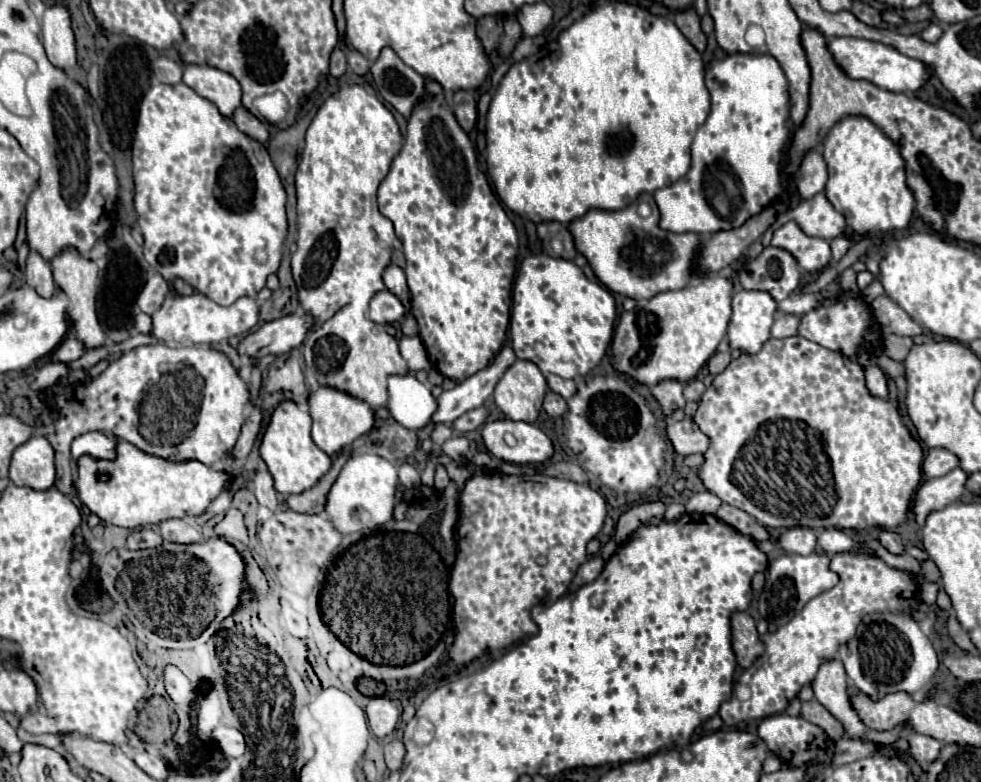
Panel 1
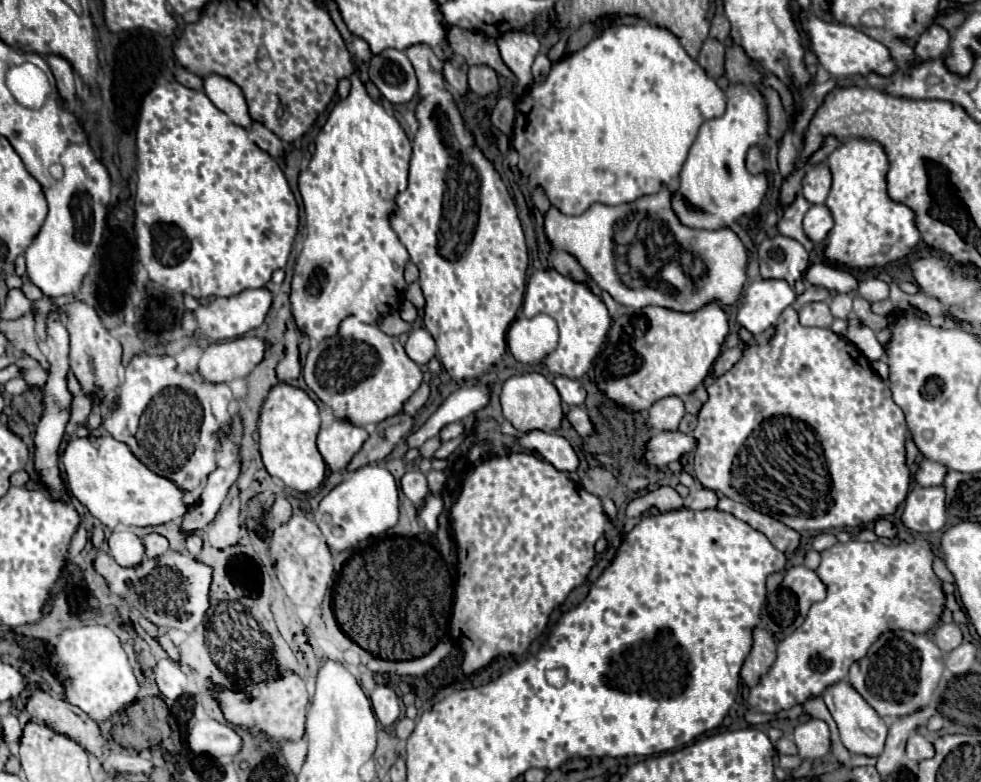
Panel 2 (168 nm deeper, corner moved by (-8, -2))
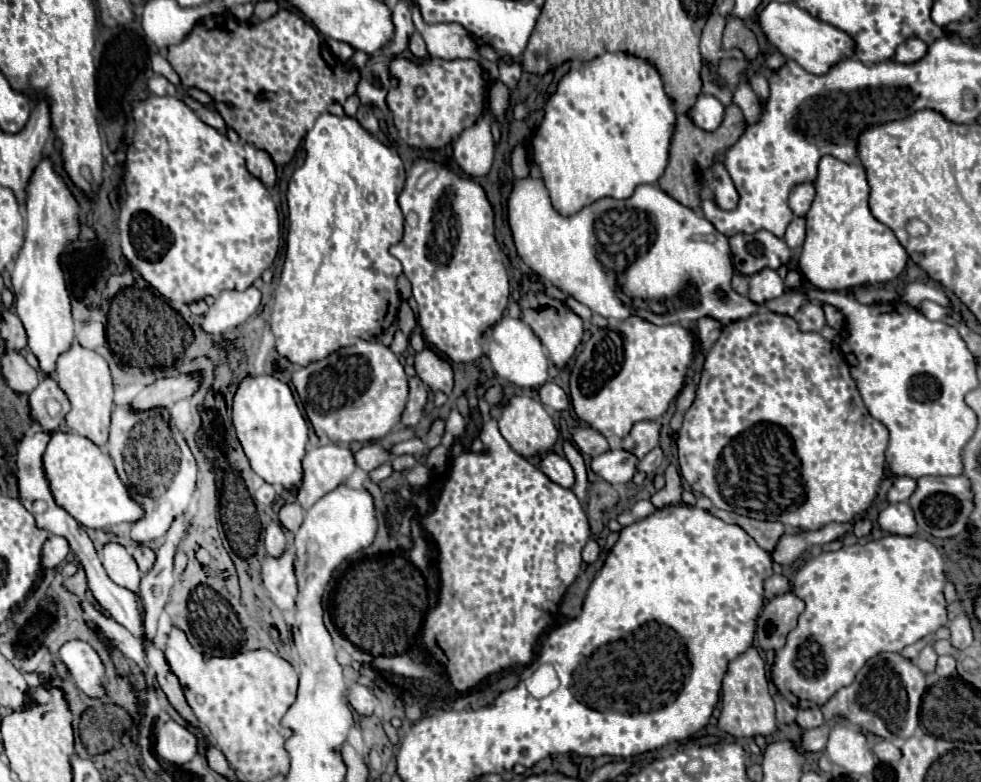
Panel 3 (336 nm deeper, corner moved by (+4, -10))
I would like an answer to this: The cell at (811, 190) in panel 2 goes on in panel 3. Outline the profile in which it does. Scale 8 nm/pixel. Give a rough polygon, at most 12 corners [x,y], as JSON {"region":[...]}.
{"region":[[799,184],[789,194],[795,216],[805,216],[815,198],[813,184]]}

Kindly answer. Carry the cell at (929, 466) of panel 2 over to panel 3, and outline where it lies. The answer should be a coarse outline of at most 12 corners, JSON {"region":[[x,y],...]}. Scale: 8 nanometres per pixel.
{"region":[[895,478],[887,492],[889,504],[909,500],[913,478]]}

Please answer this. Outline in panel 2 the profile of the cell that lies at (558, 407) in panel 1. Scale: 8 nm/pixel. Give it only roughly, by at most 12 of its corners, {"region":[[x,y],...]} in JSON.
{"region":[[579,406],[567,412],[567,420],[581,434],[589,436],[593,424]]}

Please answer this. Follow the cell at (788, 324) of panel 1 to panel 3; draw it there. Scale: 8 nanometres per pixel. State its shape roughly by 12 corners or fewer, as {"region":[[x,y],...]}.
{"region":[[803,304],[793,318],[803,332],[819,332],[825,314],[819,304]]}

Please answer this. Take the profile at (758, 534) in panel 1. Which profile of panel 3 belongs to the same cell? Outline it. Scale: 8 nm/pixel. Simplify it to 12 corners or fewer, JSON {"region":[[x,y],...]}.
{"region":[[711,508],[711,514],[741,526],[767,552],[785,532],[779,522],[753,520]]}

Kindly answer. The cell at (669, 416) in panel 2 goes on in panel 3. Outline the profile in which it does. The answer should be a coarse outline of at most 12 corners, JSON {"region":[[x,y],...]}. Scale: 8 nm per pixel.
{"region":[[637,422],[621,448],[643,458],[659,444],[657,422]]}

